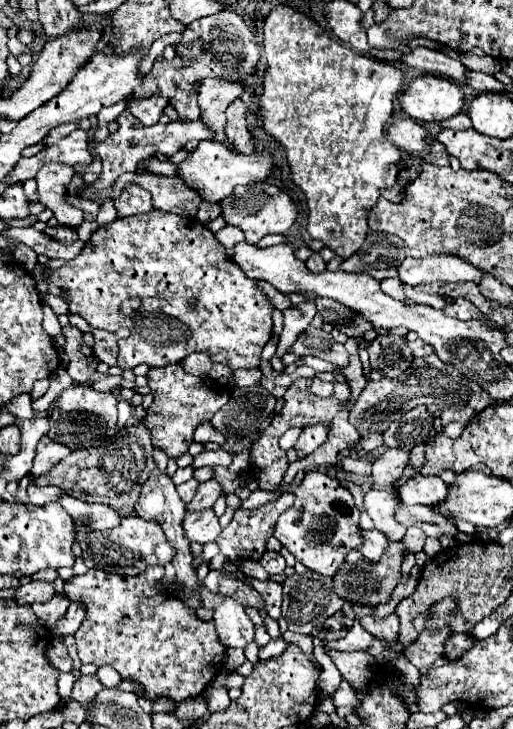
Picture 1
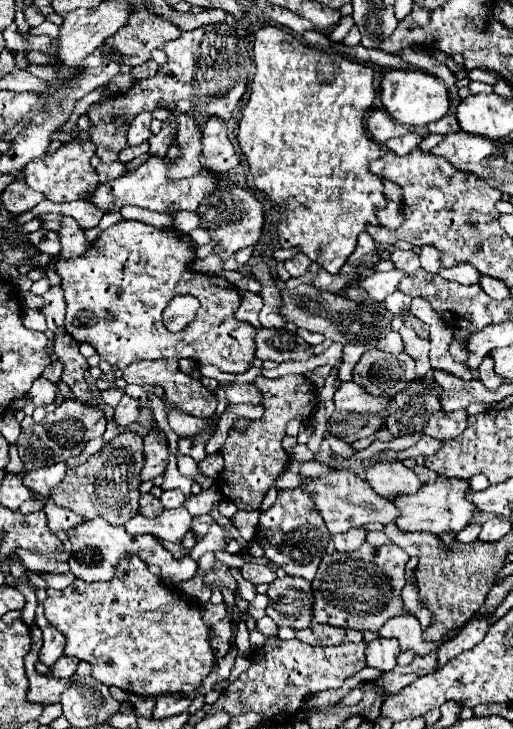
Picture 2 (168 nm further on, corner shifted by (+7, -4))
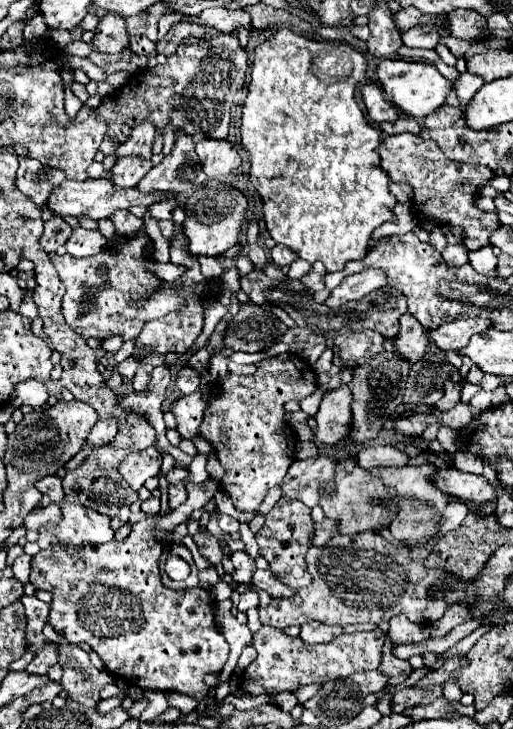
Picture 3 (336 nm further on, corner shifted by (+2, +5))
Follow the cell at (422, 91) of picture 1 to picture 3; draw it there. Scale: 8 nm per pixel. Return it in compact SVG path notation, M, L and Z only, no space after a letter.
M382 59L378 65L378 79L384 87L388 99L406 115L422 119L428 113L444 105L446 95L452 89L452 83L440 75L440 71L426 61L404 61L404 59Z

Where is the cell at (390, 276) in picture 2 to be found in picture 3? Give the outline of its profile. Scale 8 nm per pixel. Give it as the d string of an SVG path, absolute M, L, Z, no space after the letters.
M364 269L360 273L354 273L350 277L344 277L344 281L330 291L328 299L324 301L326 307L342 307L348 301L362 299L370 291L384 287L386 285L386 275L380 269Z

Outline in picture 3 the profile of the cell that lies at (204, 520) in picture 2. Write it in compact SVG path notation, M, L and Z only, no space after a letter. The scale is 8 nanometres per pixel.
M220 513L218 517L220 517L220 521L218 521L218 523L220 523L220 529L222 529L224 533L230 535L230 533L236 533L236 531L238 531L238 525L240 525L240 523L238 523L234 517L224 515L224 513Z

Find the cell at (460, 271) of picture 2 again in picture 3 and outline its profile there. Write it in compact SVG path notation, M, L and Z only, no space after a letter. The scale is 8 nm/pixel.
M446 245L442 257L450 267L460 267L468 263L468 249L464 245Z

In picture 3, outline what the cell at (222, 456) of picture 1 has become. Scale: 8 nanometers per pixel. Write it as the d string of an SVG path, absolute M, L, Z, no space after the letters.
M200 391L192 395L184 395L170 405L170 413L176 417L176 429L182 437L192 439L198 433L198 427L204 417L204 407L206 401L202 399Z

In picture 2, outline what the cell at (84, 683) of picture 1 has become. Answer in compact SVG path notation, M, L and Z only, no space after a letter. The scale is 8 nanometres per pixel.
M39 628L30 630L32 644L29 654L25 657L25 672L29 678L29 700L39 702L39 704L57 704L61 700L61 692L71 684L71 680L63 678L47 678L35 670L35 663L39 660L38 654L42 647L42 632Z

